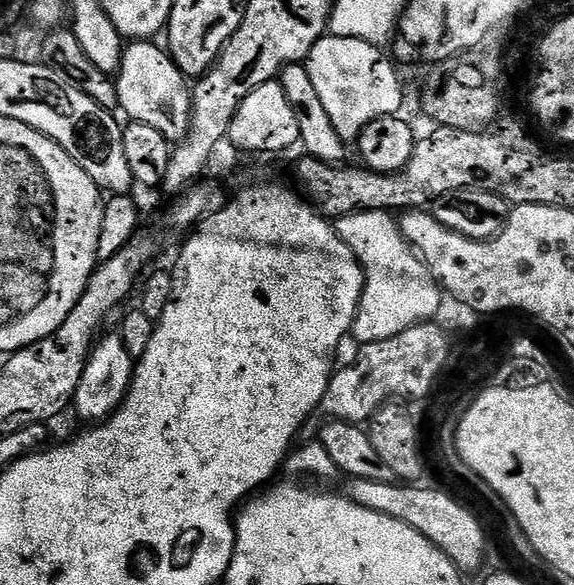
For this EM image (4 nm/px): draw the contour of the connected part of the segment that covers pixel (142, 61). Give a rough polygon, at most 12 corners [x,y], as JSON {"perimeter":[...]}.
{"perimeter":[[135,40],[115,78],[119,110],[178,144],[192,87],[162,45]]}

